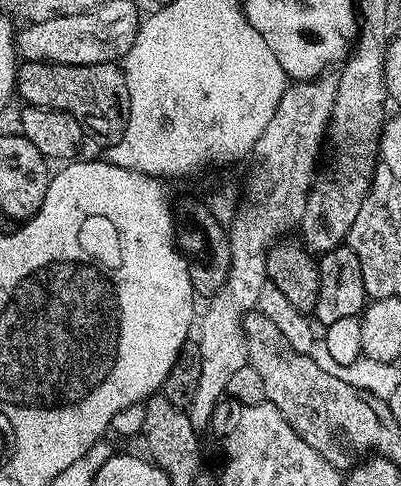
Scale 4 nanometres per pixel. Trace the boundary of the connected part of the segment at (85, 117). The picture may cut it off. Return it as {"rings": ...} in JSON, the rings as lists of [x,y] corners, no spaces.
{"rings":[[[21,62],[16,69],[16,95],[24,98],[23,101],[30,107],[45,107],[46,109],[54,109],[62,113],[70,113],[70,117],[74,117],[80,122],[81,127],[89,136],[92,135],[96,139],[101,139],[104,145],[111,145],[119,141],[122,133],[126,133],[126,121],[130,121],[130,93],[126,89],[126,77],[123,70],[116,63],[99,63],[98,65],[62,65],[61,63],[26,63]]]}

